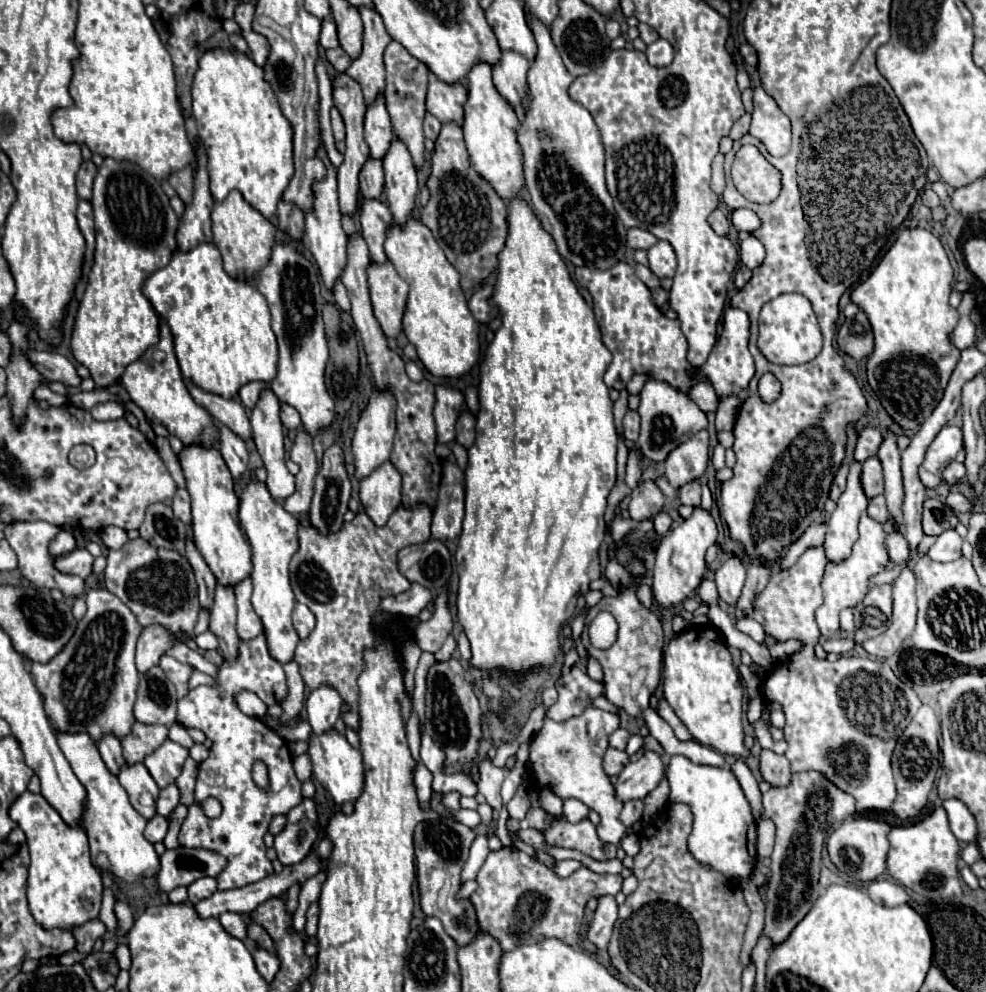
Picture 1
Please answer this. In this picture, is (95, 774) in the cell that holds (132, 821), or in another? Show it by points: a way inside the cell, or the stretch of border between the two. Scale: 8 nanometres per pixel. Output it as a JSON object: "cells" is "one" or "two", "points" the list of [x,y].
{"cells":"one","points":[[121,798],[111,793],[103,777]]}

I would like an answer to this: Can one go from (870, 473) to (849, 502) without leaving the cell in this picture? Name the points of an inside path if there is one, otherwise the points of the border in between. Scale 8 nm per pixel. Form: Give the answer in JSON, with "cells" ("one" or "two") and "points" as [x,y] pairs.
{"cells":"two","points":[[862,463],[860,481],[861,486],[863,487],[863,492],[865,492],[867,498],[869,499]]}

